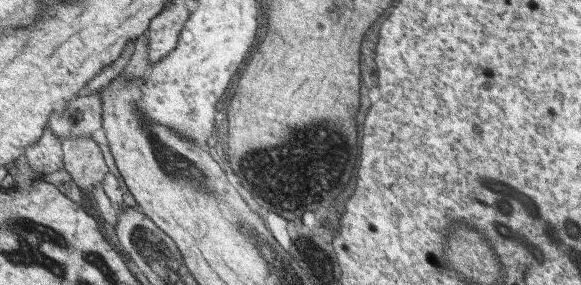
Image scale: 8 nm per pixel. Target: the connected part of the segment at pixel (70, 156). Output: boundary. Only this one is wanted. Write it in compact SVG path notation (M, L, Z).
M92 136L62 138L65 154L65 170L71 175L80 190L89 194L102 184L110 168L106 166L104 154Z

